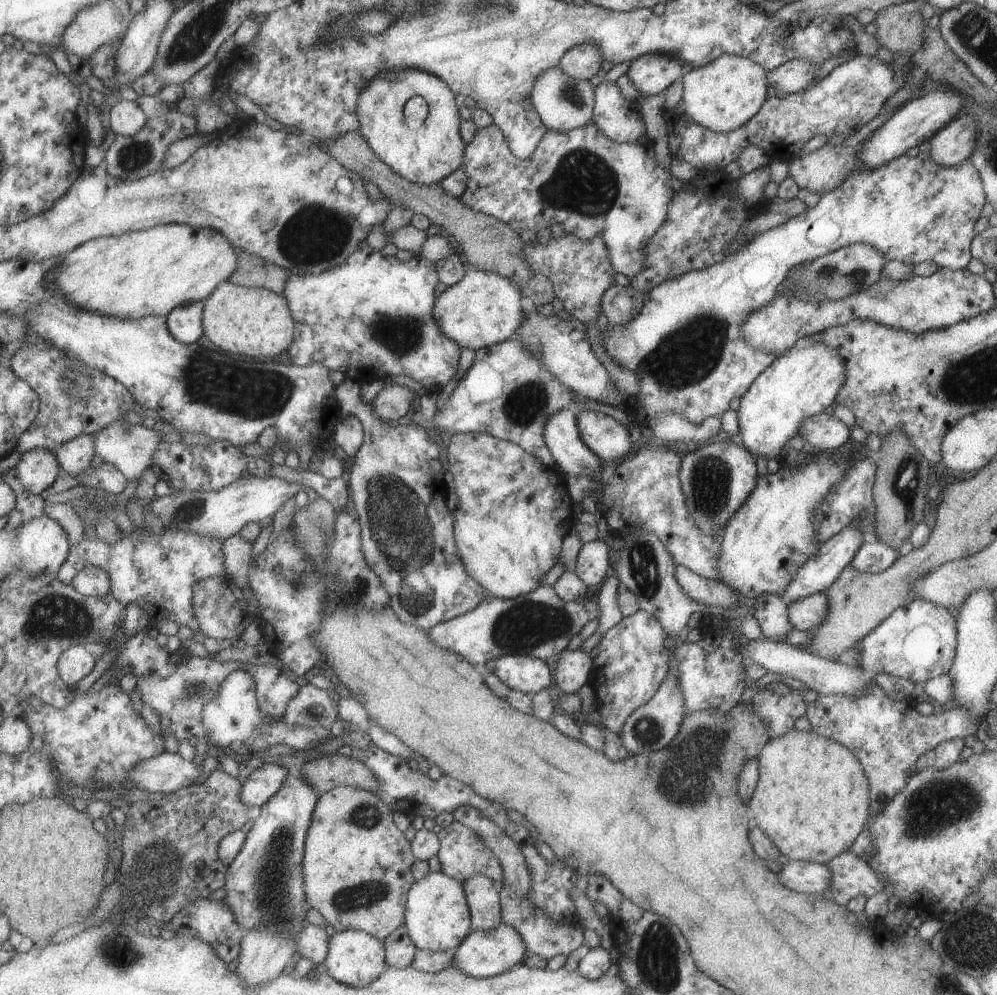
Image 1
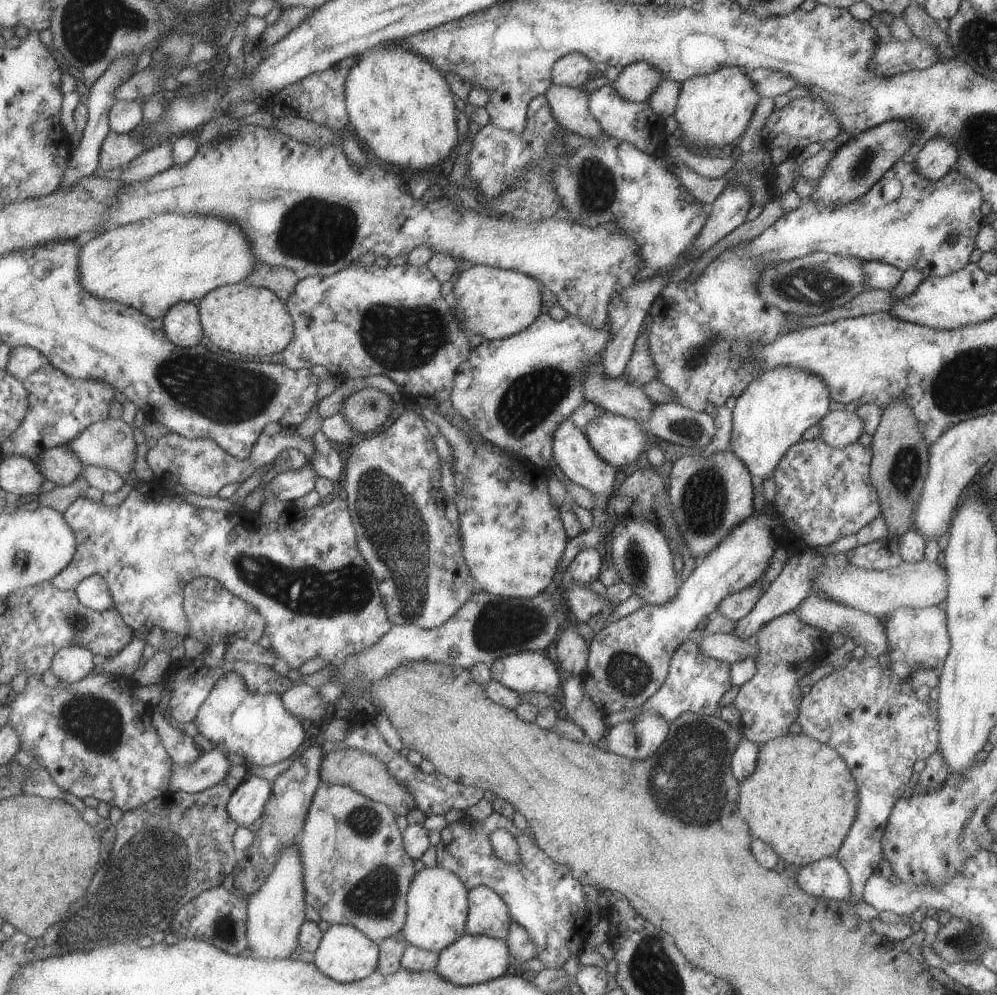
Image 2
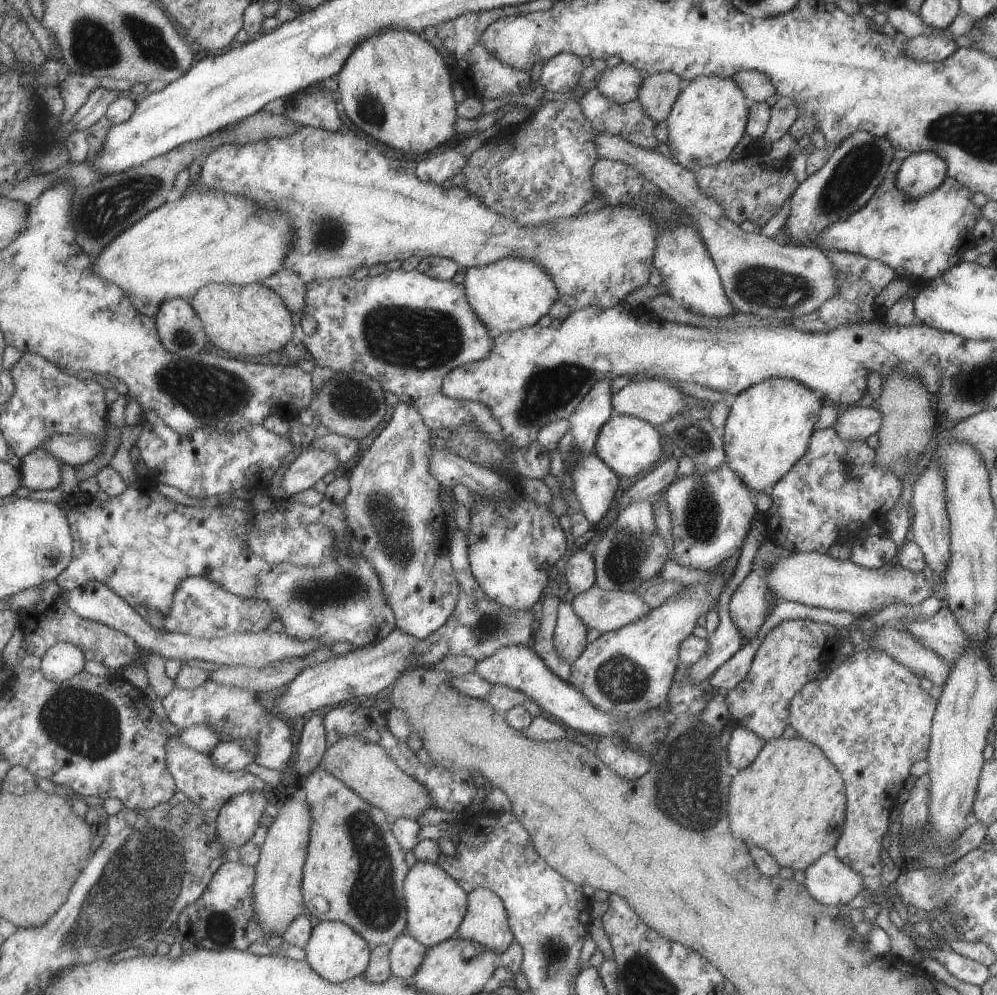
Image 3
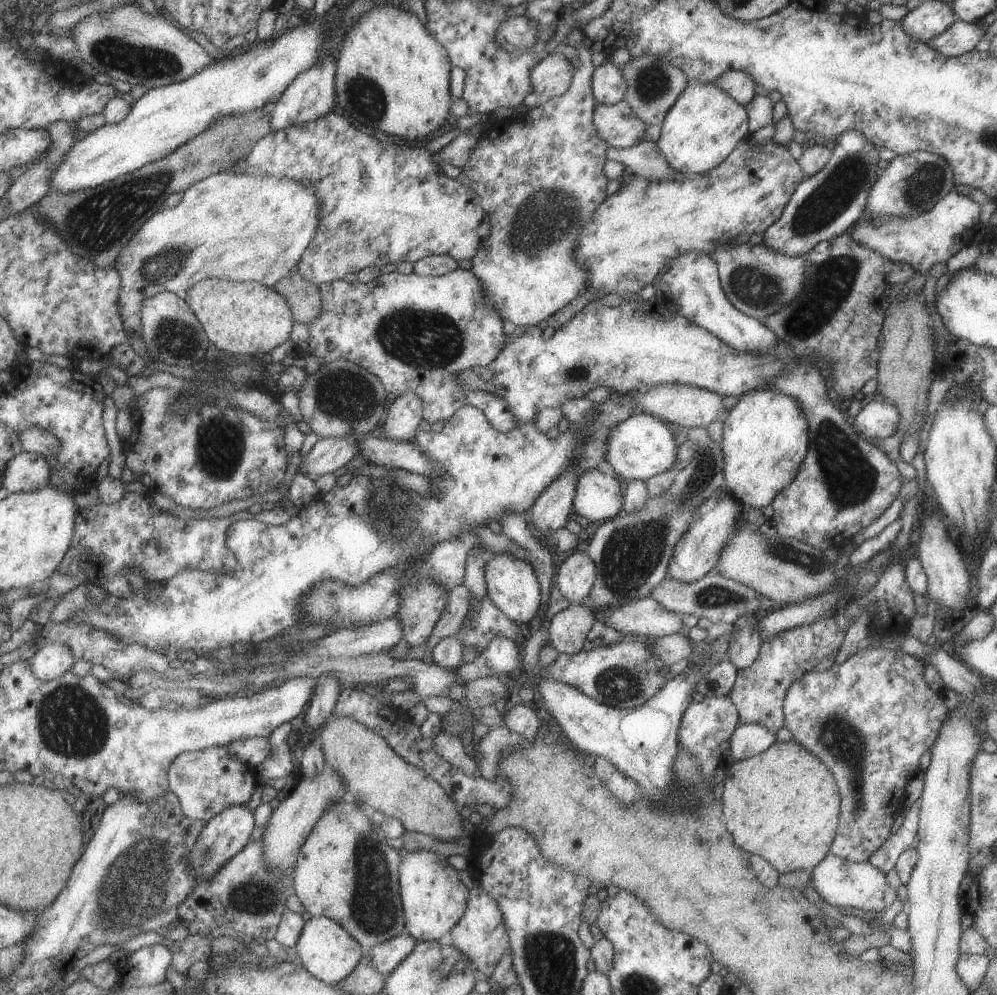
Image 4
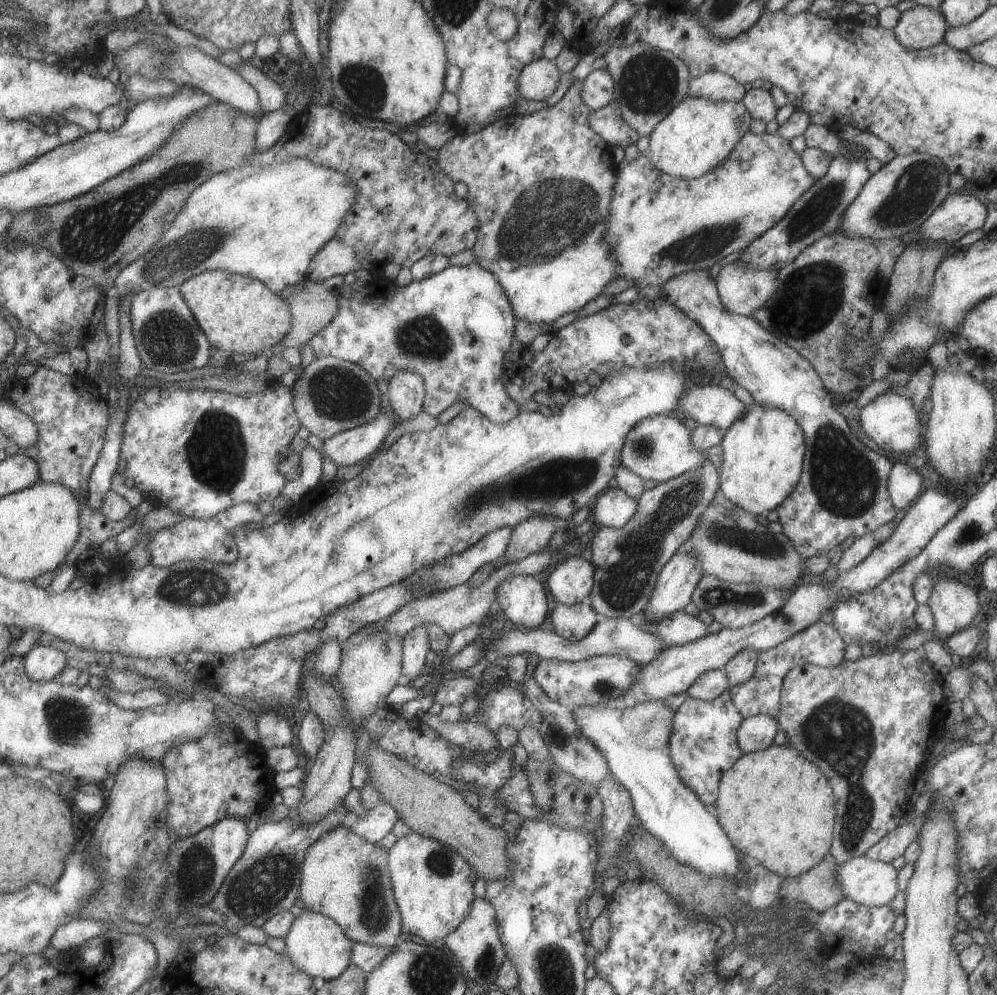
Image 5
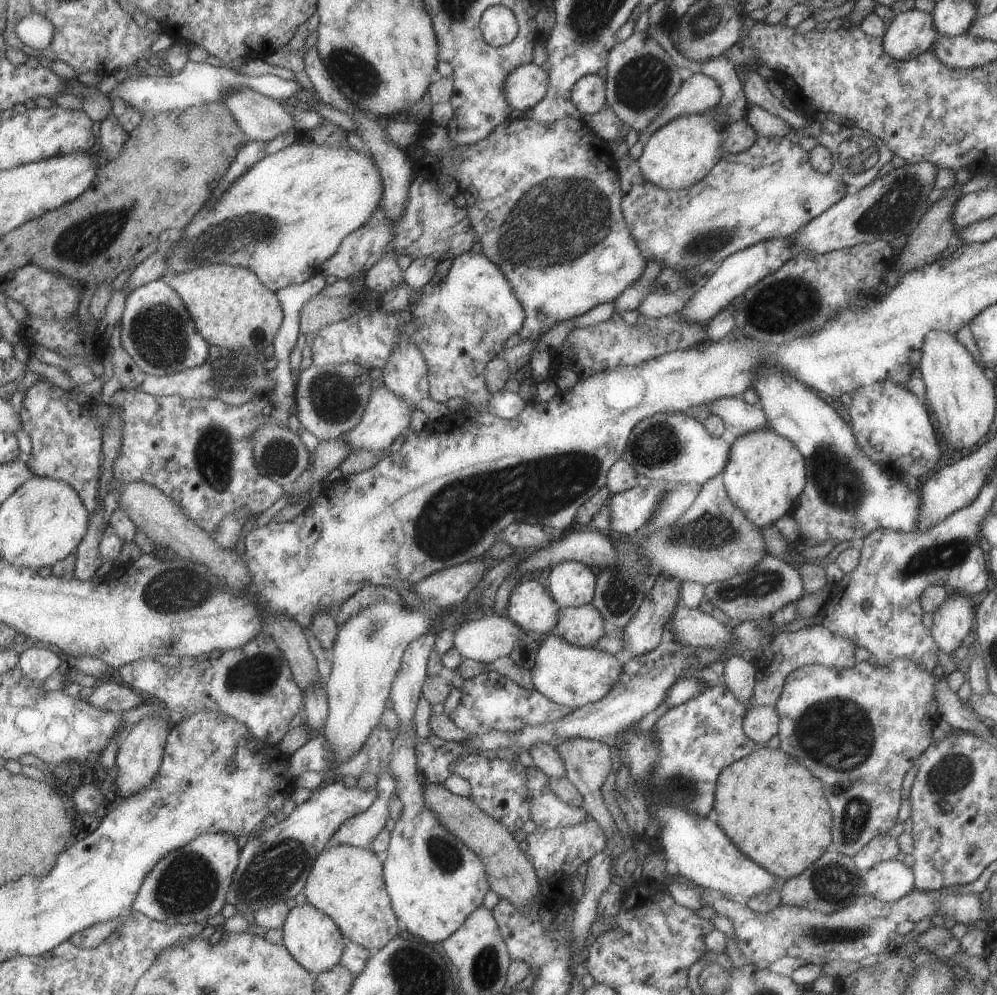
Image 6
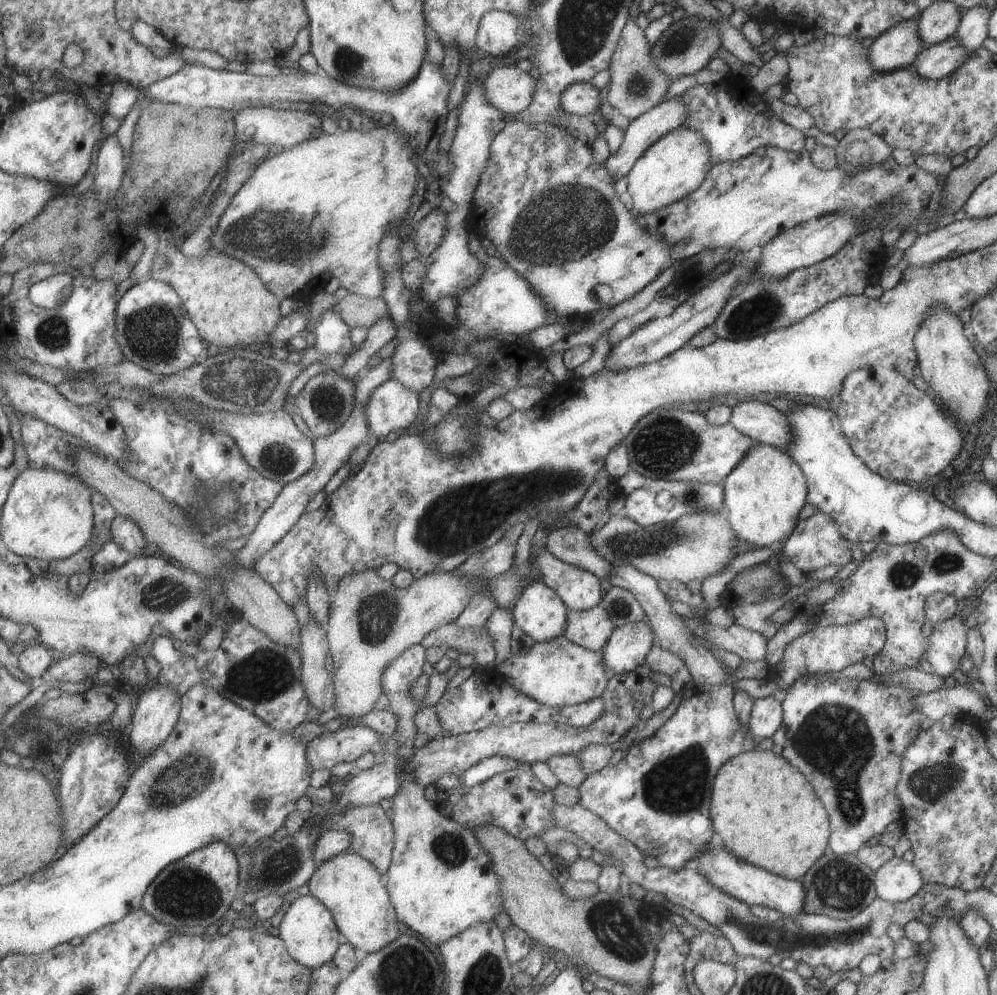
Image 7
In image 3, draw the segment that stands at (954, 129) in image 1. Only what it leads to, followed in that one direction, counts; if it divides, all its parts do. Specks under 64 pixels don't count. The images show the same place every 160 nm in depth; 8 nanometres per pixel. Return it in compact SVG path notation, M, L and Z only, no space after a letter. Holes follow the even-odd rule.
M933 151L910 153L903 159L896 172L896 187L905 193L909 200L922 197L922 194L931 192L943 182L946 177L946 165L946 162Z

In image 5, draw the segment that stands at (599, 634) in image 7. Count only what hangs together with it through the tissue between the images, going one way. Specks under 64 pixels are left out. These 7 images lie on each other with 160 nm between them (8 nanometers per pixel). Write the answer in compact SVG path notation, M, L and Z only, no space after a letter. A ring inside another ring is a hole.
M586 600L573 605L557 603L549 616L553 632L568 641L583 638L599 617Z

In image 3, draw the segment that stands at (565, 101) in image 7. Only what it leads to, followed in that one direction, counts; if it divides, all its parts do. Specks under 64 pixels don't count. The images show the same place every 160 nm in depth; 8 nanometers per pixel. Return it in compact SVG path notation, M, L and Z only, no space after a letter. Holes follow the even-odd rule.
M621 61L612 68L605 66L598 72L595 87L607 100L623 104L638 98L643 77L643 73L634 66Z

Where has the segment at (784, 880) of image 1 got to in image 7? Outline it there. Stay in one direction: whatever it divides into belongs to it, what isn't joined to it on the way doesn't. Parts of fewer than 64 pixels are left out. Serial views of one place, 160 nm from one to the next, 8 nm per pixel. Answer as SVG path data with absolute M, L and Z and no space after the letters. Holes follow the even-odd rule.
M893 857L874 871L872 884L874 896L890 903L898 903L915 894L924 882L912 863L901 857Z

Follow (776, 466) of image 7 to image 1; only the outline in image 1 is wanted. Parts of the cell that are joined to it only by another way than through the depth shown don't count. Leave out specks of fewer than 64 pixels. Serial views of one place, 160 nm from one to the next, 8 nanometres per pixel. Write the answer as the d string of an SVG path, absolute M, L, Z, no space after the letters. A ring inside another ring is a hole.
M823 342L800 343L775 357L757 376L739 400L737 412L738 441L754 458L779 457L783 444L797 435L799 424L809 416L823 413L835 402L845 380L843 358Z

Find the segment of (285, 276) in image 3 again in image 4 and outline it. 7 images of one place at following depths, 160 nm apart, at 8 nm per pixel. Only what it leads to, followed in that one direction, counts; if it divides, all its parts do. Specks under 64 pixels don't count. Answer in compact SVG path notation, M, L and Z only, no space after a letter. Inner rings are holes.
M299 273L280 278L273 289L286 300L294 321L306 326L319 314L321 299L318 285L301 278Z

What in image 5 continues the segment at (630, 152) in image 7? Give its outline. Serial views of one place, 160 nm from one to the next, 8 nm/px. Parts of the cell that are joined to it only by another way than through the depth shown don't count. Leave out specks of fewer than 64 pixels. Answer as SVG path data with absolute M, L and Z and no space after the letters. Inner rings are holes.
M707 71L688 82L688 96L714 101L740 101L746 89L731 75L719 71Z

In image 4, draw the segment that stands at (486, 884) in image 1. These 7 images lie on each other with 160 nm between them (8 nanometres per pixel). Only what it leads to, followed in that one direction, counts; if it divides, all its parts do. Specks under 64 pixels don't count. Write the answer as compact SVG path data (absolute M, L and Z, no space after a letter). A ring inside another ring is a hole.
M478 884L468 890L463 916L451 927L444 940L469 958L479 978L490 977L500 956L509 950L501 911L497 903Z

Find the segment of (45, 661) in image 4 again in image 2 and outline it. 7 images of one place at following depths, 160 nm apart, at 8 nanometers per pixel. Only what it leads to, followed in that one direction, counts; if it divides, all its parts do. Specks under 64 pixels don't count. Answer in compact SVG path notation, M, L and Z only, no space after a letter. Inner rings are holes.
M71 645L54 655L52 672L62 683L75 684L95 670L95 653L88 648Z

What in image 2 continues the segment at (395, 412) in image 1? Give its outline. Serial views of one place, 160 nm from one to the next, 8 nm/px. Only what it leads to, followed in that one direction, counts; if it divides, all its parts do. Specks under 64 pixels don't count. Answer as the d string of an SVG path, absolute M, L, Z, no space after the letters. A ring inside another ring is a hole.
M365 387L349 396L341 412L357 433L373 432L387 420L396 404L384 391Z

